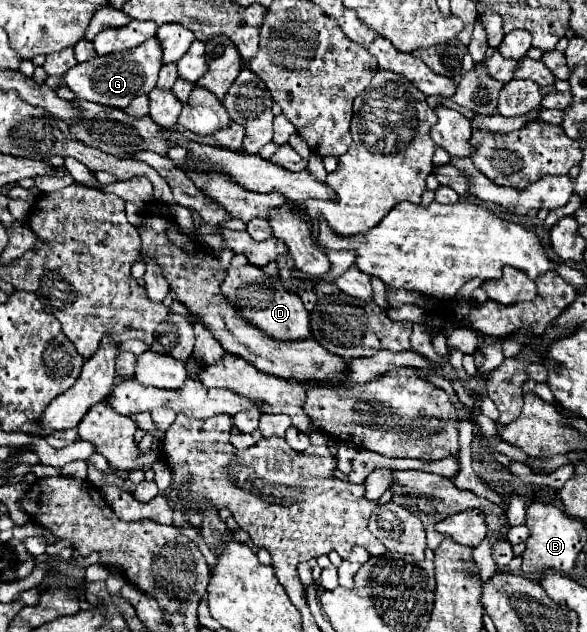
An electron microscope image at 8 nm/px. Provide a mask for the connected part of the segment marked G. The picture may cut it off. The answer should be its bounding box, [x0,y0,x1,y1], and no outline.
[65,37,163,109]

